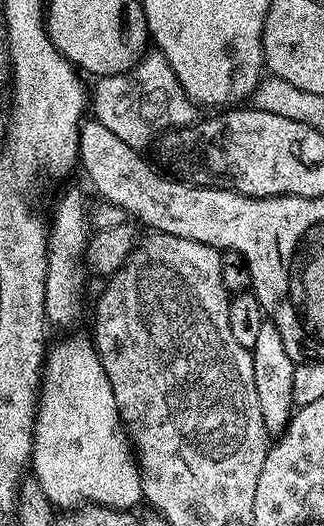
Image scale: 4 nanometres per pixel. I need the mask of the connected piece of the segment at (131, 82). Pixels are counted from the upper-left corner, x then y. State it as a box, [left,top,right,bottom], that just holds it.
[93,50,196,150]

